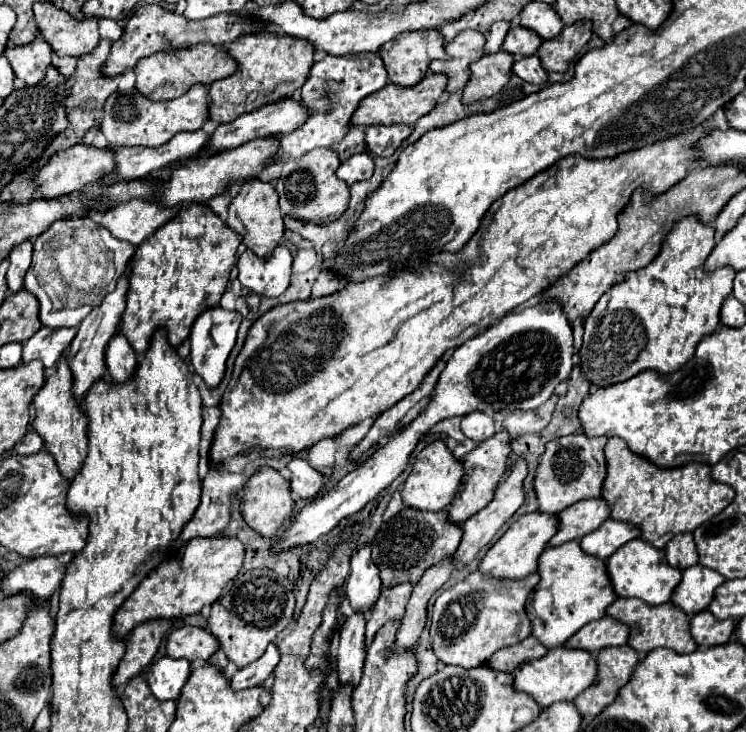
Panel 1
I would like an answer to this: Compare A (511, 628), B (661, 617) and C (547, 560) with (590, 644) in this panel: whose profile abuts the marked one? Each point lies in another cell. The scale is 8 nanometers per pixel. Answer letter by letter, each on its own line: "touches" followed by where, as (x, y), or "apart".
A: apart
B: touches (622, 622)
C: touches (583, 626)

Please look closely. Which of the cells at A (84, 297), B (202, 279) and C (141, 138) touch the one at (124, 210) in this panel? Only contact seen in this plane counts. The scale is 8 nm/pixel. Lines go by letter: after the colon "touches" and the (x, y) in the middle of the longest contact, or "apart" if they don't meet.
A: touches (112, 233)
B: touches (159, 228)
C: apart

